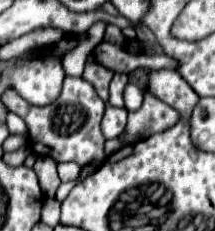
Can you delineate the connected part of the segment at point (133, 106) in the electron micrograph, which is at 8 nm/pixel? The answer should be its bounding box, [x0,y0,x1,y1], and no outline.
[125,84,143,112]

